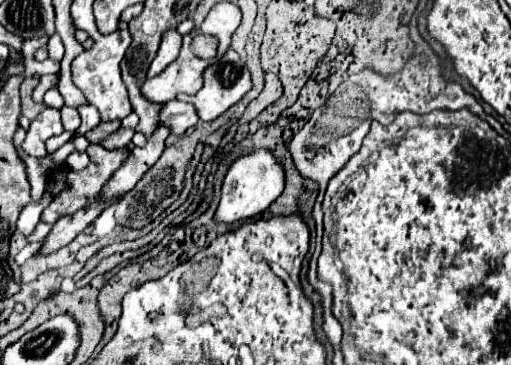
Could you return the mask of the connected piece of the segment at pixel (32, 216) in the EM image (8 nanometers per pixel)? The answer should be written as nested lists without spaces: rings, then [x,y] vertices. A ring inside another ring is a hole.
[[[45,193],[39,203],[29,203],[29,205],[21,211],[21,215],[19,215],[19,219],[17,219],[17,229],[19,229],[23,235],[31,235],[31,233],[35,231],[39,219],[41,219],[41,211],[43,211],[43,207],[45,207],[49,201],[51,201],[51,197],[47,197],[47,193]]]

